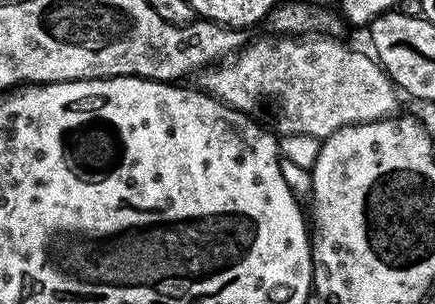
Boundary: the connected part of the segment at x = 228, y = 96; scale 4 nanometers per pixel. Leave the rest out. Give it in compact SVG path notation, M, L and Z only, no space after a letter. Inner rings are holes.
M327 33L314 37L284 35L271 37L275 39L259 39L256 43L248 42L234 57L198 72L198 90L220 99L233 109L244 111L256 121L266 120L280 136L308 135L322 141L342 127L392 118L399 107L399 99L395 96L397 87L383 70L383 65L367 51L368 56L331 37Z

